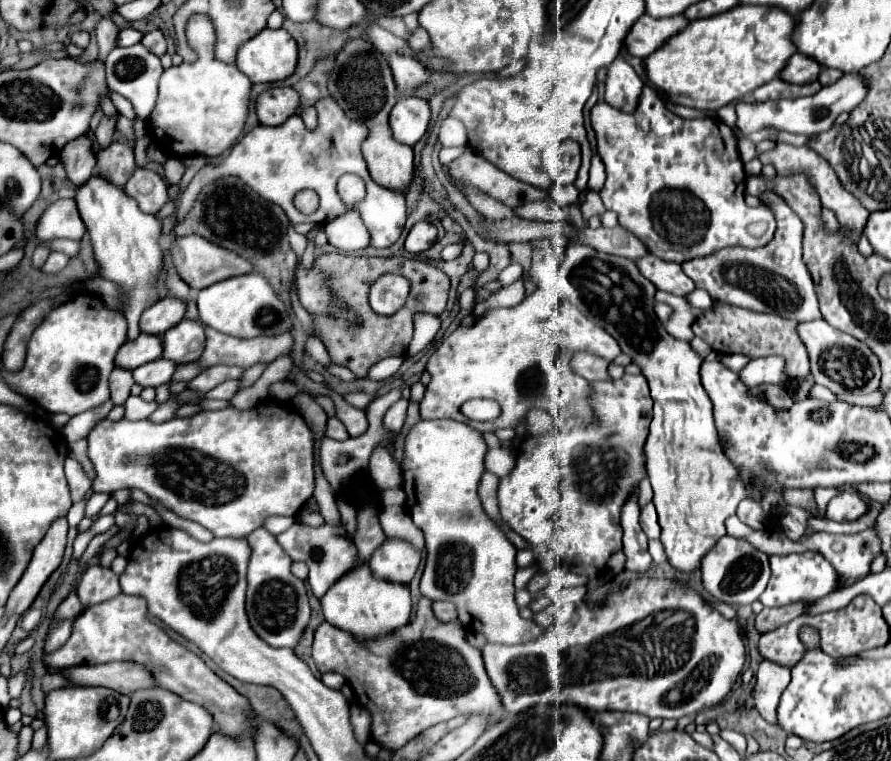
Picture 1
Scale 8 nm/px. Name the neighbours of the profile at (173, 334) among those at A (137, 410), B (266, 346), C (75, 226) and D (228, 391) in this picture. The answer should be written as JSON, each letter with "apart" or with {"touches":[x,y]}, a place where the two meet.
{"A":"apart","B":{"touches":[202,351]},"C":"apart","D":"apart"}

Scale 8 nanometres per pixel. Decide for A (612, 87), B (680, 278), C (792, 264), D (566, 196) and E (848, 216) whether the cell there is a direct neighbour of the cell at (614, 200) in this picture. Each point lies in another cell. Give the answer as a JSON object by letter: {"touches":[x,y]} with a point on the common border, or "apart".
{"A":{"touches":[623,110]},"B":{"touches":[663,258]},"C":{"touches":[740,245]},"D":"apart","E":{"touches":[738,153]}}

